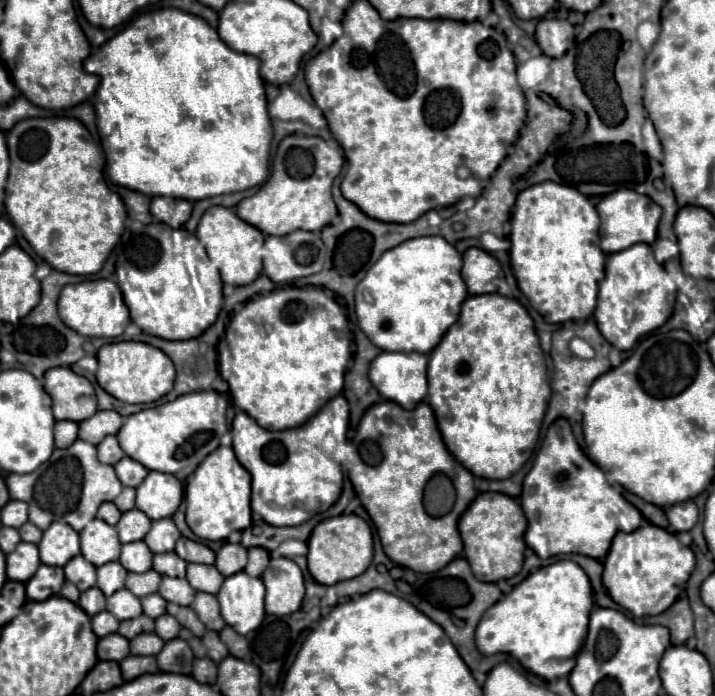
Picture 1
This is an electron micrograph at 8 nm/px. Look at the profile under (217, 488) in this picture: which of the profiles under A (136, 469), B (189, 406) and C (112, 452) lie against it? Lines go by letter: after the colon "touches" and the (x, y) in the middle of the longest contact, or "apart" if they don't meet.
A: apart
B: touches (201, 460)
C: apart

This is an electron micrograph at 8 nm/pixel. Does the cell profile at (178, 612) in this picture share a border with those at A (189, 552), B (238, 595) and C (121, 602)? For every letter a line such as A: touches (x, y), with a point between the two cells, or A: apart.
A: apart
B: apart
C: apart

